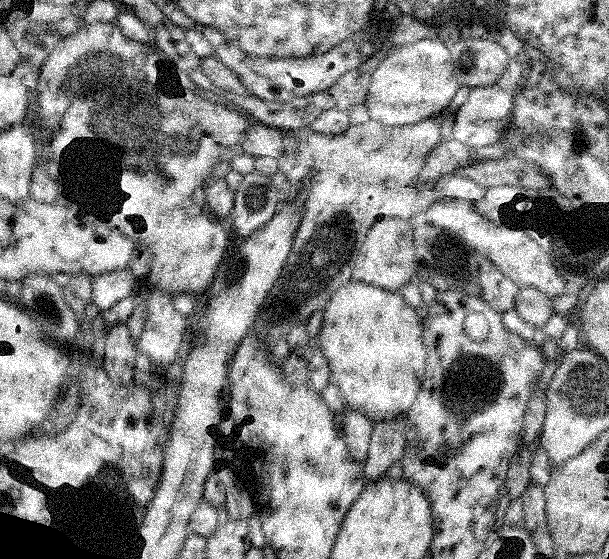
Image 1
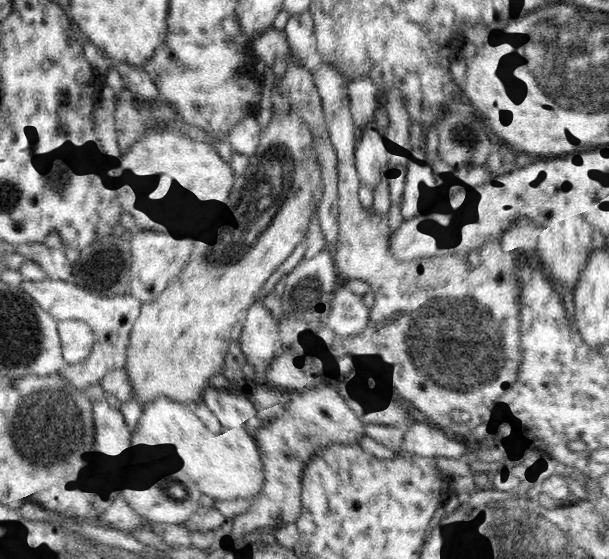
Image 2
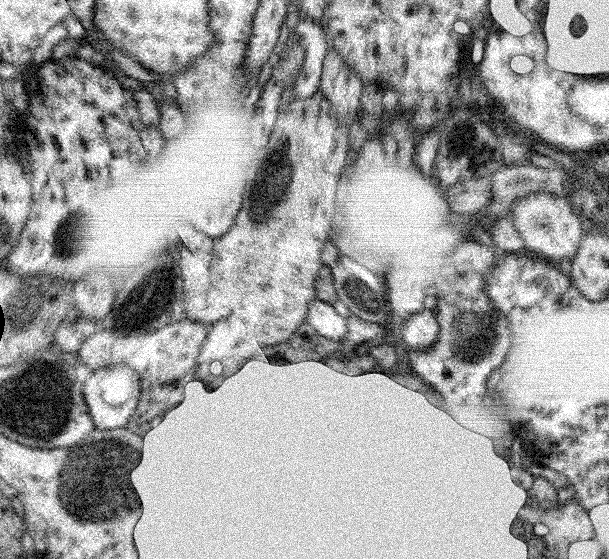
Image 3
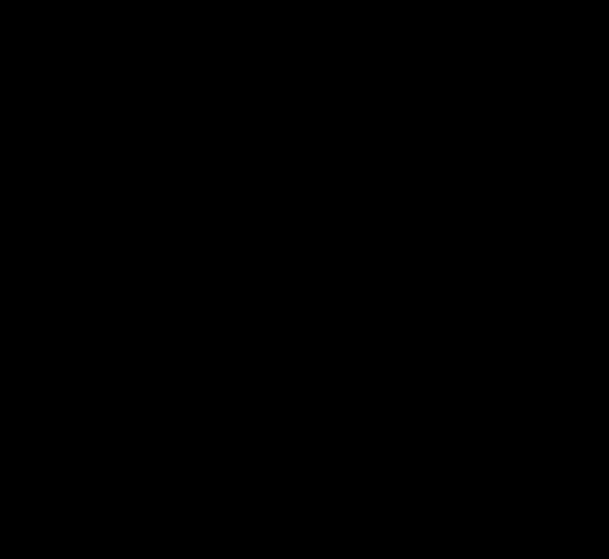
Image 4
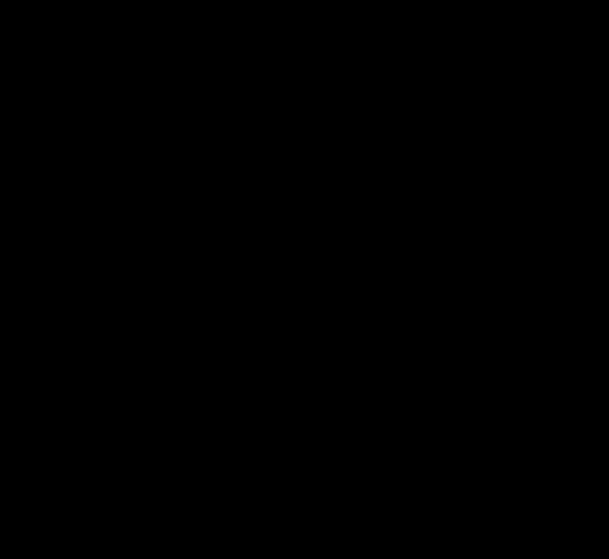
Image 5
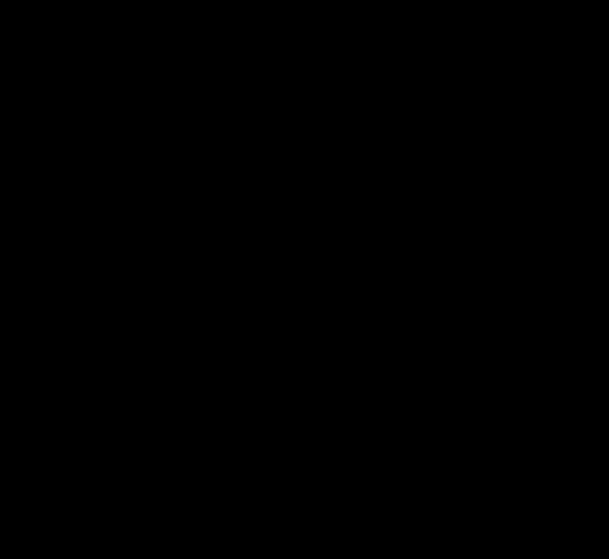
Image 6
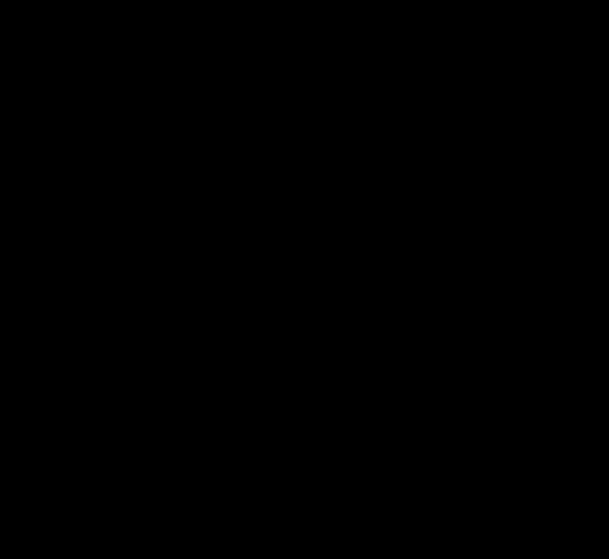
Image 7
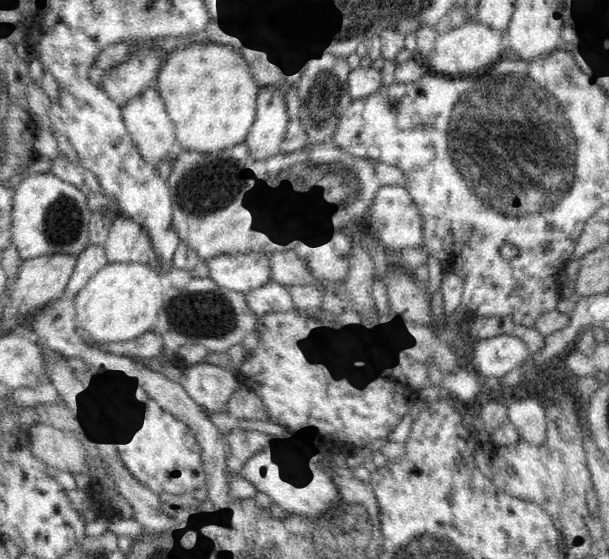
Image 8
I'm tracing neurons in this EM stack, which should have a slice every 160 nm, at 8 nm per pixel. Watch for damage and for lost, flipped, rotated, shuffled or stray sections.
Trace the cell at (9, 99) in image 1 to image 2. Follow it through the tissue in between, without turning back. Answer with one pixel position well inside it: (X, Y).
(599, 300)

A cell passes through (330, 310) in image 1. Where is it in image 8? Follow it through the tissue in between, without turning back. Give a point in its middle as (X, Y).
(216, 105)

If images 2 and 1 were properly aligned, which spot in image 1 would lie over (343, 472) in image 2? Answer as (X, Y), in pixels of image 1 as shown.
(280, 52)

